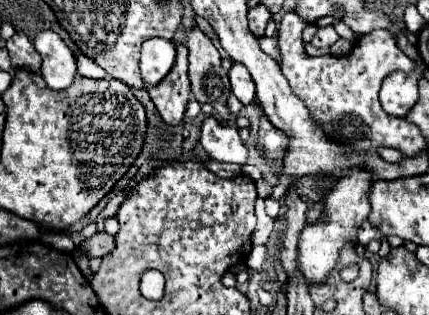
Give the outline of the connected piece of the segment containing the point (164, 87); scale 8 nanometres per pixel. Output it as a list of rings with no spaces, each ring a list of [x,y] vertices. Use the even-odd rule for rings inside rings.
[[[178,44],[178,56],[176,66],[170,70],[168,78],[164,82],[148,88],[148,94],[152,102],[156,104],[158,114],[168,126],[176,126],[182,122],[184,112],[188,108],[190,100],[190,82],[188,82],[188,52],[184,50],[184,44]]]

